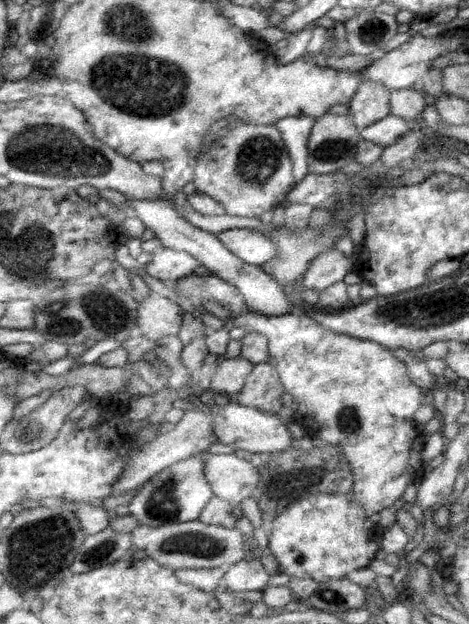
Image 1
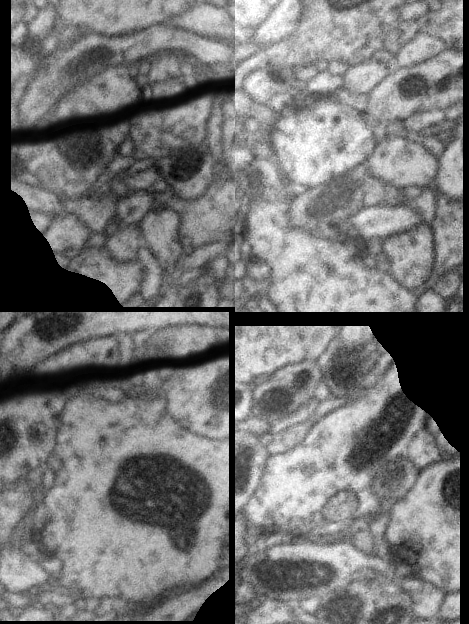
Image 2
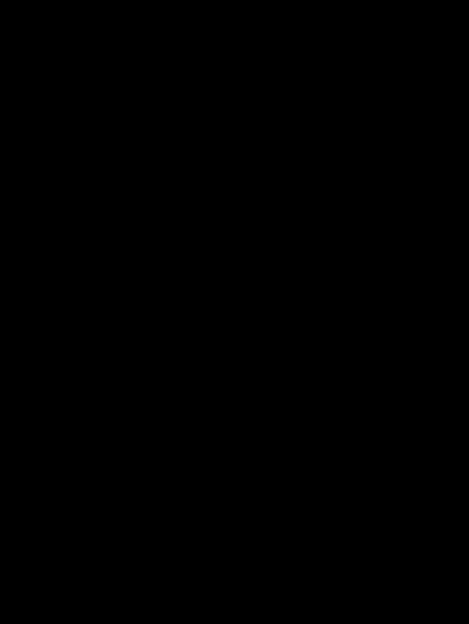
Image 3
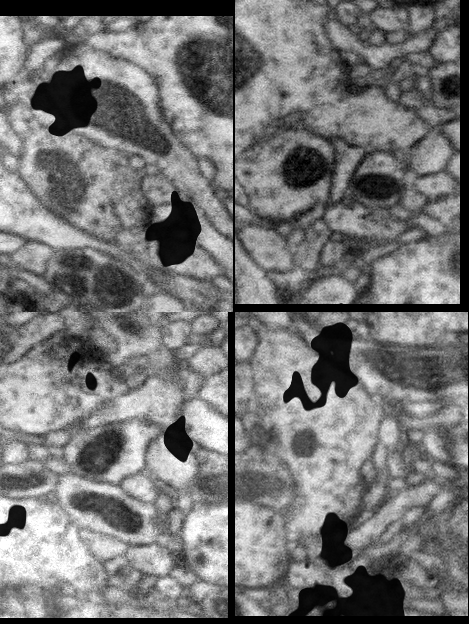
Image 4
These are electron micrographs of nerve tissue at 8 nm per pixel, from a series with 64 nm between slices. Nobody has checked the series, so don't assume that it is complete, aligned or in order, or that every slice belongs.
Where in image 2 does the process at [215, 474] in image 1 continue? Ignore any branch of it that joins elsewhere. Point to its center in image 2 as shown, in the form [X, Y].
[399, 161]

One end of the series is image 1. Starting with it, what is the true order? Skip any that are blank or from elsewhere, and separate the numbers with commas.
1, 4, 2

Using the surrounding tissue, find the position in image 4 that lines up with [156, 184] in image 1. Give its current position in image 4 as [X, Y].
[204, 180]

